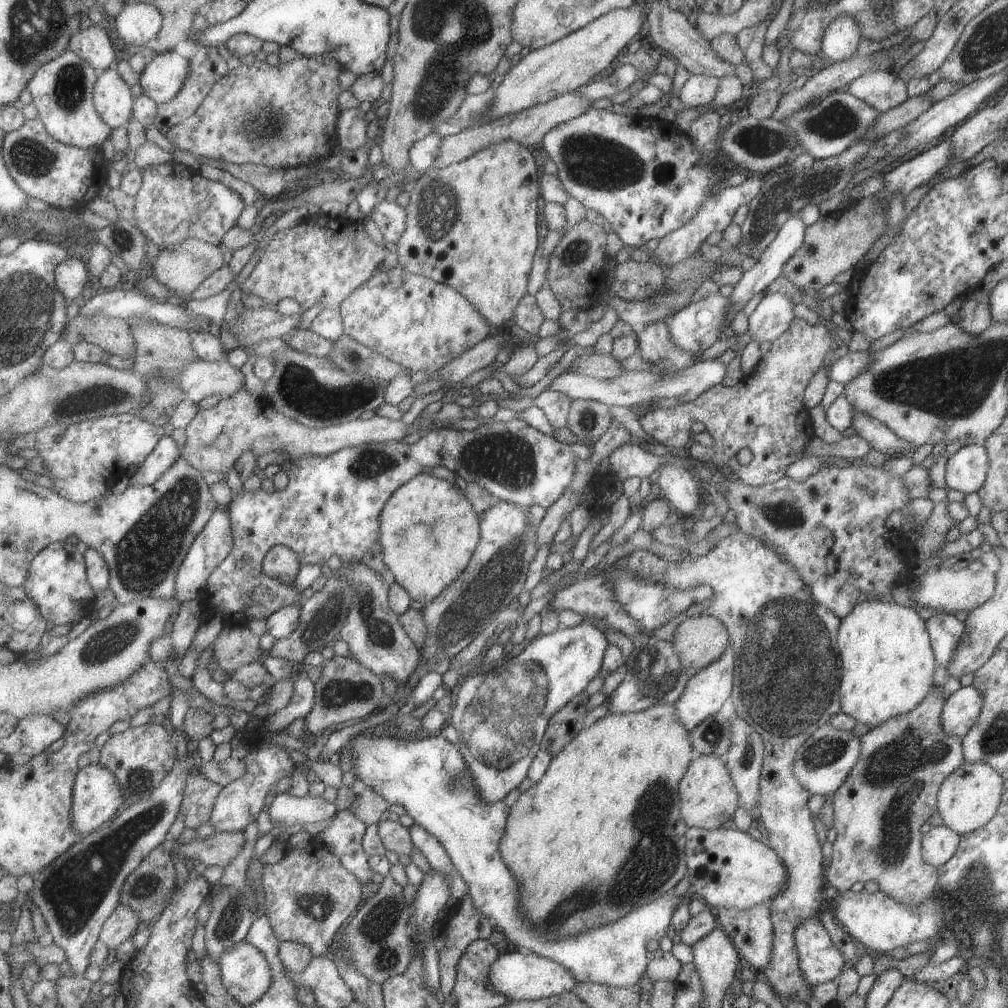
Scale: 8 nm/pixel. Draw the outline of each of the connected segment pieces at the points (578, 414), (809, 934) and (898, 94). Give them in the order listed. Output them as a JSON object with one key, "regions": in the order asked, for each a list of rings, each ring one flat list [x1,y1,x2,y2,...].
{"regions":[[[574,400,567,427,579,440,593,444,612,422,607,409,608,405,594,400]],[[818,916,805,919,793,933,798,963,811,987,841,973,843,956,833,945]],[[885,69,860,74,844,89,882,113,907,100,905,86,906,82,897,73]]]}

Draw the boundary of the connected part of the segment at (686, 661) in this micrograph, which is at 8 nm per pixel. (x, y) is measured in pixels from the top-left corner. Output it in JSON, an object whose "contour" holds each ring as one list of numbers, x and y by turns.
{"contour":[[709,615,683,619,674,628,671,642,680,670,688,677,721,656,727,643,729,638,725,625]]}

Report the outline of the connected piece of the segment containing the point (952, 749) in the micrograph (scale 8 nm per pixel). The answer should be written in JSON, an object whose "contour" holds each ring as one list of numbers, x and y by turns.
{"contour":[[933,685,913,710,886,720,858,738,857,760,839,788,831,794,832,827,836,830,836,837,823,877,825,885,835,887,839,893,849,889,854,882,873,880,878,884,878,890,890,899,904,905,918,905,929,900,937,890,937,869,921,856,922,834,919,828,937,810,936,794,943,779,964,761,961,739,945,734,941,728,939,719,945,699,938,688]]}

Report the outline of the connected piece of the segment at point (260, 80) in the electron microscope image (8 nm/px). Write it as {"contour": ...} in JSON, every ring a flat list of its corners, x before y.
{"contour":[[298,55,289,63,279,62,269,65,266,61,241,64,217,82,195,116,185,124,177,125,165,135,177,149,192,153,195,157,219,159,237,164,250,162,265,164,285,171,291,167,310,165,330,155,340,144,337,132,339,94,343,92,339,84,339,74,344,66,332,55,314,57]]}

